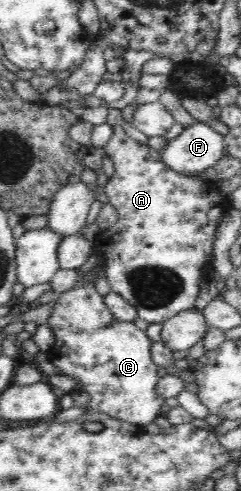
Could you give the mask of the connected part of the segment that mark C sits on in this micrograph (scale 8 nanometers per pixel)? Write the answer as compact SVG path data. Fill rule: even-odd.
M79 282L70 290L64 291L50 311L47 325L55 335L53 346L47 351L48 359L59 368L61 375L74 377L87 392L91 401L87 412L103 413L133 425L145 427L164 414L165 398L157 394L155 386L159 383L158 365L151 355L152 341L134 322L117 319L105 305L103 296L95 290L93 282Z

